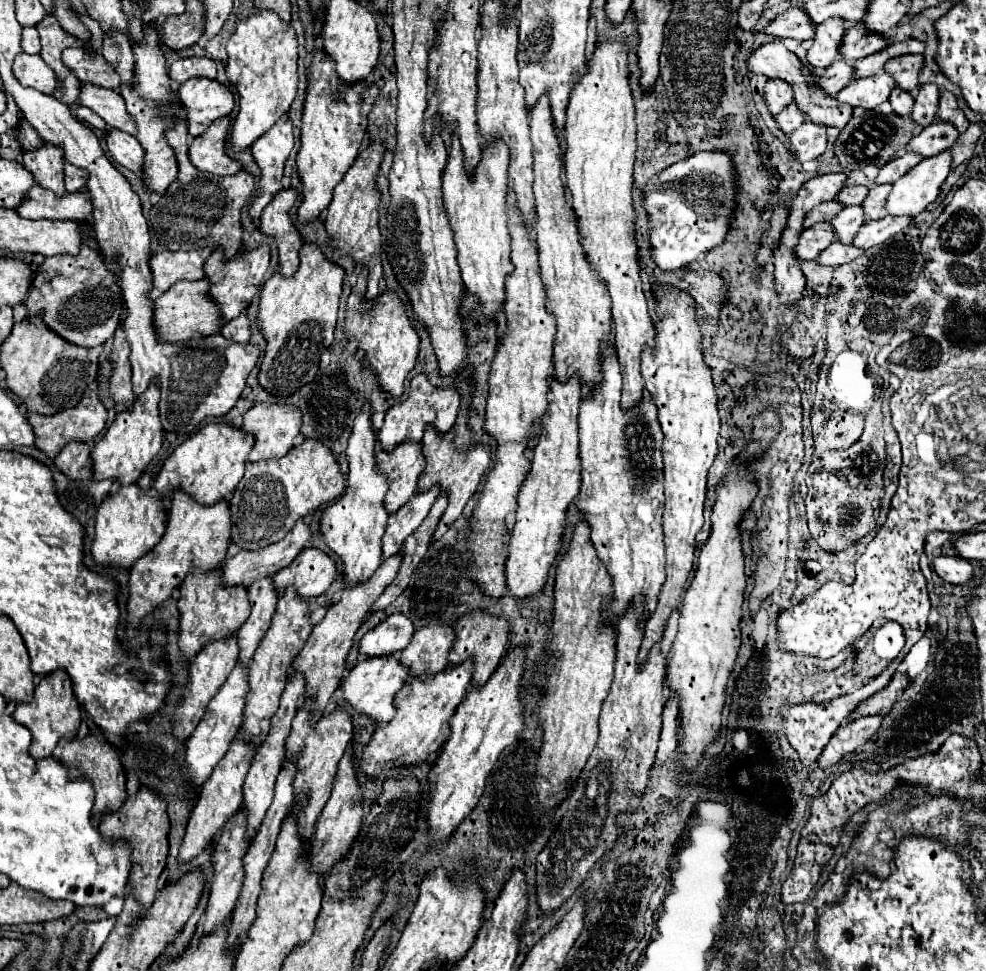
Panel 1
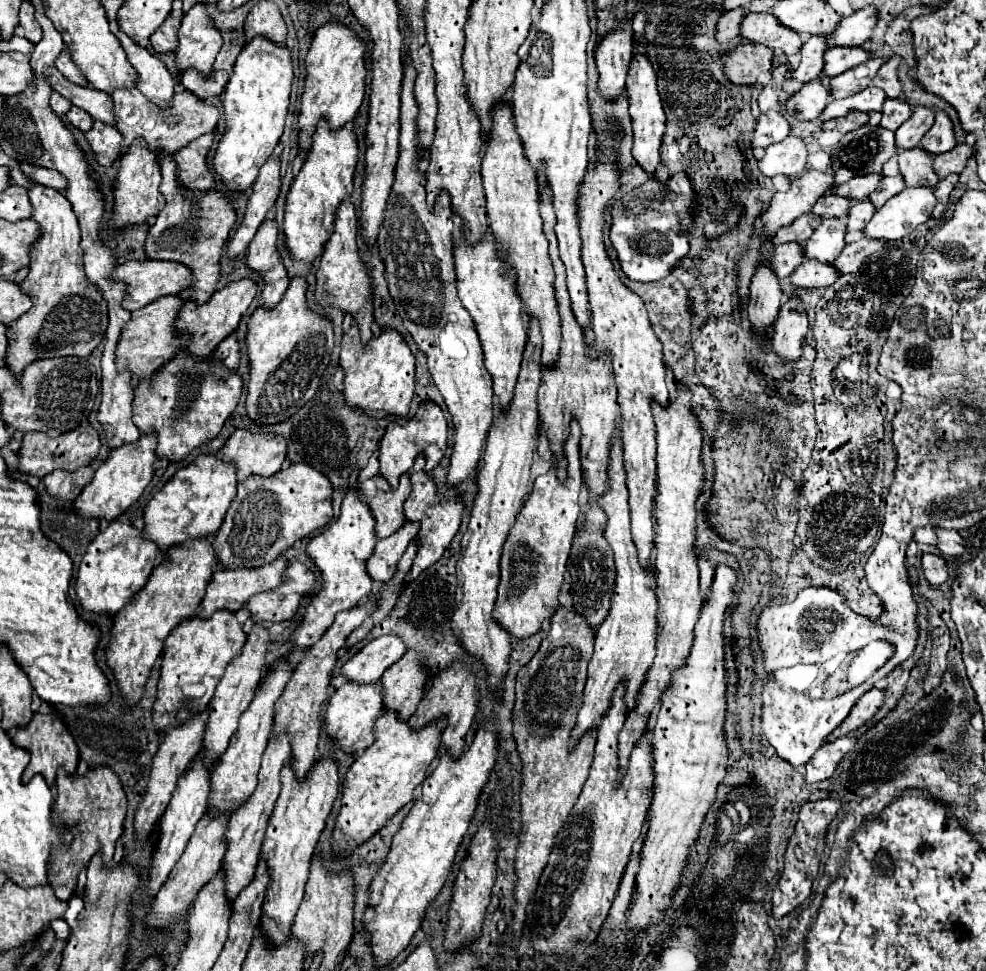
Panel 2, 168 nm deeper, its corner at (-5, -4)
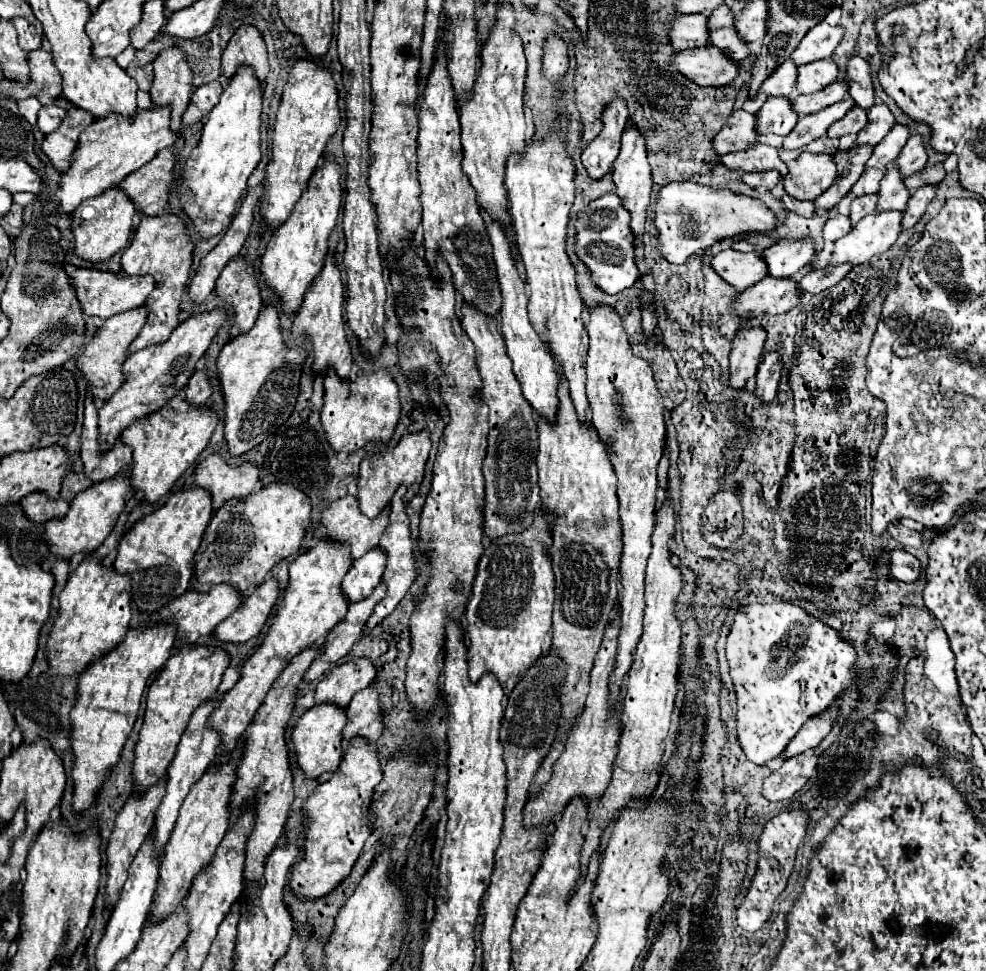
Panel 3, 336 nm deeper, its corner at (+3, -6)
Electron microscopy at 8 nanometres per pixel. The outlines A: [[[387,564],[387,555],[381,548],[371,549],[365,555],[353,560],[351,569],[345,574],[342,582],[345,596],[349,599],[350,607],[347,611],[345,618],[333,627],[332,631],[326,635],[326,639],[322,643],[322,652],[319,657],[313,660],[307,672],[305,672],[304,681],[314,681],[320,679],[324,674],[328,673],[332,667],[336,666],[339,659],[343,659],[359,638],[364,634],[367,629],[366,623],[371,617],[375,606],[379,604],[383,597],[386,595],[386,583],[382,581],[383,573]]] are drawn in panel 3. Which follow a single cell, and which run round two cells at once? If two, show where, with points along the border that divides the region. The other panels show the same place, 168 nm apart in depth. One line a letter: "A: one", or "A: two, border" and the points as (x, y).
A: two, border (381, 579), (367, 596), (350, 603)

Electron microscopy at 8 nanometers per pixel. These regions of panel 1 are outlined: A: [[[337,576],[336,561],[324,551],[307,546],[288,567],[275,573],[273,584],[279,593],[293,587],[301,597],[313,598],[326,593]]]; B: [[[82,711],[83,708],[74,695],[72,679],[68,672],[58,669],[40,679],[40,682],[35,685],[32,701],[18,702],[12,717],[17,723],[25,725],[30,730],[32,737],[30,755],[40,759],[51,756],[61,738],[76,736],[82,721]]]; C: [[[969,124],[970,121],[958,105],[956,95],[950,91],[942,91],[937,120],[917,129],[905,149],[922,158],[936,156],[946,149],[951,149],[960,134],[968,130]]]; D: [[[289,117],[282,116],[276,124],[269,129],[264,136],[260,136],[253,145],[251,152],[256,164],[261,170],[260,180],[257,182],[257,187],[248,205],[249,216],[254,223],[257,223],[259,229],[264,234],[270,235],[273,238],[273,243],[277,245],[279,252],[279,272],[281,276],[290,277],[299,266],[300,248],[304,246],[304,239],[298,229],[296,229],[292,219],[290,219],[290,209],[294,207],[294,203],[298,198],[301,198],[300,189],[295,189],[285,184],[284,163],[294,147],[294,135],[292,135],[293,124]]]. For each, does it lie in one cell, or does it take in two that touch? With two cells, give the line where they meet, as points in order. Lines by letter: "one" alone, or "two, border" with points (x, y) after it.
A: one
B: one
C: two, border (937, 120), (948, 120), (961, 133)
D: two, border (284, 183), (261, 211), (257, 223)

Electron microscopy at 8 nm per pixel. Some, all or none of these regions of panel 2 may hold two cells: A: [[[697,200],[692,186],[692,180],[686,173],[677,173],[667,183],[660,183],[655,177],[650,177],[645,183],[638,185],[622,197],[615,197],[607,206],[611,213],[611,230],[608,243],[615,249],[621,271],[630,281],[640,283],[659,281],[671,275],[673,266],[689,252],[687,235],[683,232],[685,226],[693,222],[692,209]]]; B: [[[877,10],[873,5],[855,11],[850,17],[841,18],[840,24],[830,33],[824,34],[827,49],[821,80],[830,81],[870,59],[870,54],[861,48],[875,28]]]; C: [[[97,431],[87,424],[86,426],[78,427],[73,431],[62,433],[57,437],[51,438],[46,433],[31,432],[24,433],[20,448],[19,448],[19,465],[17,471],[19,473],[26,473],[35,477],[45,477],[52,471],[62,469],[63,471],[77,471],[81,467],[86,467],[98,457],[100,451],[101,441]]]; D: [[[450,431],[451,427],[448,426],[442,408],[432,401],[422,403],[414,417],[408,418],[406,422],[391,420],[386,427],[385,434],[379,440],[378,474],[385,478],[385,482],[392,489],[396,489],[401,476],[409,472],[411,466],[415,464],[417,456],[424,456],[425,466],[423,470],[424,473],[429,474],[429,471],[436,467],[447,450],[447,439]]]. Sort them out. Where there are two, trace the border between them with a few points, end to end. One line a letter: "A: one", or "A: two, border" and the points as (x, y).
A: one
B: two, border (827, 48), (833, 46), (857, 46), (860, 48)
C: one
D: one

